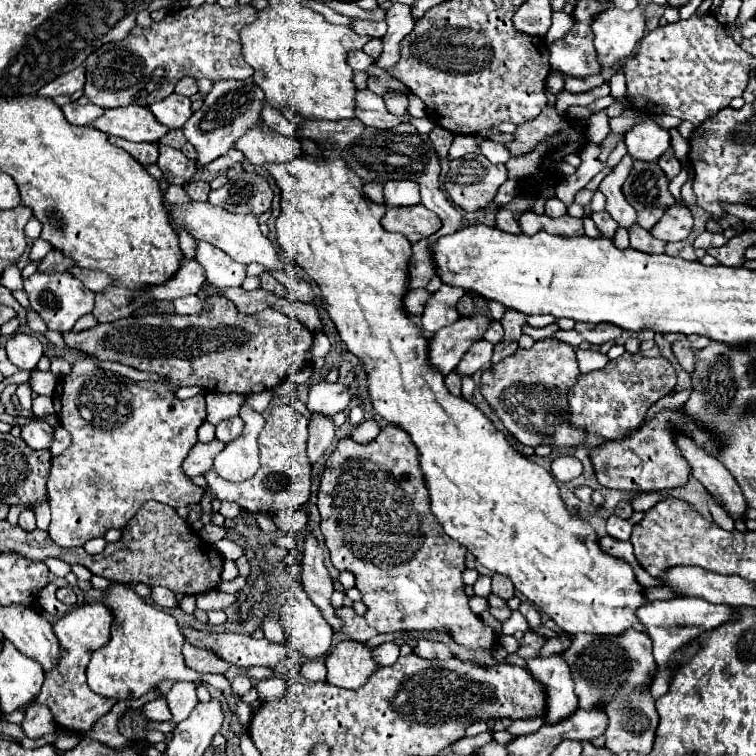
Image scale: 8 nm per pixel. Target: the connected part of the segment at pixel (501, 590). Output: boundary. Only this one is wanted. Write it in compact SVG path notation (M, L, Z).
M494 573L492 575L492 593L502 597L504 601L508 601L510 597L514 597L514 585L512 585L512 581L508 581L508 577Z

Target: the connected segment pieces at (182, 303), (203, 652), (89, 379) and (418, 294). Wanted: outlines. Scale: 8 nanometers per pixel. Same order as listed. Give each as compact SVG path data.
M186 295L180 299L174 299L174 309L180 315L196 315L202 311L202 299L198 295Z
M188 641L184 643L182 653L184 653L186 665L200 675L204 675L204 673L226 673L232 667L232 663L224 661L214 651L206 649L206 647L194 647Z
M78 359L72 365L72 373L58 381L52 399L60 425L72 435L72 445L64 453L52 457L52 471L48 477L48 503L52 509L48 535L56 545L82 547L94 537L104 537L112 527L122 529L132 515L152 499L172 507L186 507L202 501L204 489L192 483L182 471L182 463L196 445L196 431L206 419L204 395L180 401L166 383L136 383L96 367L90 359Z
M410 289L404 297L404 307L410 315L422 315L424 305L428 303L430 297L432 297L432 293L428 289Z

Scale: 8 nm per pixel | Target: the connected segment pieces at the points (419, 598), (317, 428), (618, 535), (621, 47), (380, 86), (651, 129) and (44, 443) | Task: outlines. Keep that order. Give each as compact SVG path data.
M386 425L380 435L368 443L368 445L358 445L354 443L350 437L342 439L334 453L328 457L326 461L326 471L322 475L322 481L320 481L320 489L318 489L318 509L320 509L320 515L322 515L322 535L326 539L326 547L330 551L330 559L332 559L332 565L340 571L348 569L356 575L356 587L358 591L362 593L362 601L366 603L368 611L364 615L366 623L376 629L378 633L394 633L394 631L430 631L430 629L440 629L440 627L446 627L446 629L452 629L452 639L456 643L462 643L464 647L484 647L484 649L492 649L496 645L494 641L494 633L482 623L482 619L472 613L472 609L468 607L466 603L466 593L464 593L464 581L462 581L462 571L466 569L464 567L464 557L466 557L466 549L464 545L460 545L458 541L454 541L452 537L448 537L442 529L440 529L440 523L432 517L432 511L428 509L428 491L424 489L424 481L420 481L420 467L418 467L418 457L416 457L416 445L412 445L412 439L408 437L408 433L404 433L400 427L394 427L394 425Z
M312 415L308 429L310 429L310 437L308 437L308 459L310 459L310 465L314 465L326 453L326 449L334 441L334 423L332 423L330 417Z
M634 512L632 517L626 520L620 519L620 517L616 517L616 515L608 517L608 521L606 521L606 531L608 531L608 535L614 537L614 539L620 539L620 541L626 541L626 539L630 537L632 527L644 518L644 513L645 512Z
M638 5L632 11L606 9L592 23L594 47L602 67L622 63L644 37L646 31L646 7Z
M372 64L365 73L368 75L368 89L377 95L384 96L392 88L402 89L405 93L410 92L401 81L391 77L375 64Z
M642 115L642 121L626 133L626 147L634 159L658 161L670 149L670 133L654 123L654 117Z
M32 421L22 427L22 439L32 447L32 449L50 449L54 441L54 427L42 421Z

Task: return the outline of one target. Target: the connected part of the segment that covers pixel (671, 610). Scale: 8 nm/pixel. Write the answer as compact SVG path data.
M674 597L674 599L666 599L666 601L648 601L646 605L636 609L636 617L640 619L640 623L644 625L644 629L648 631L650 639L654 641L654 657L656 657L656 665L660 667L654 683L652 683L652 697L658 699L662 697L668 687L670 687L670 663L668 657L672 657L672 653L676 653L676 649L680 649L682 645L686 645L690 639L702 635L704 631L714 629L716 625L728 623L736 619L736 613L732 607L726 605L714 605L708 603L704 599L690 599L690 597Z

